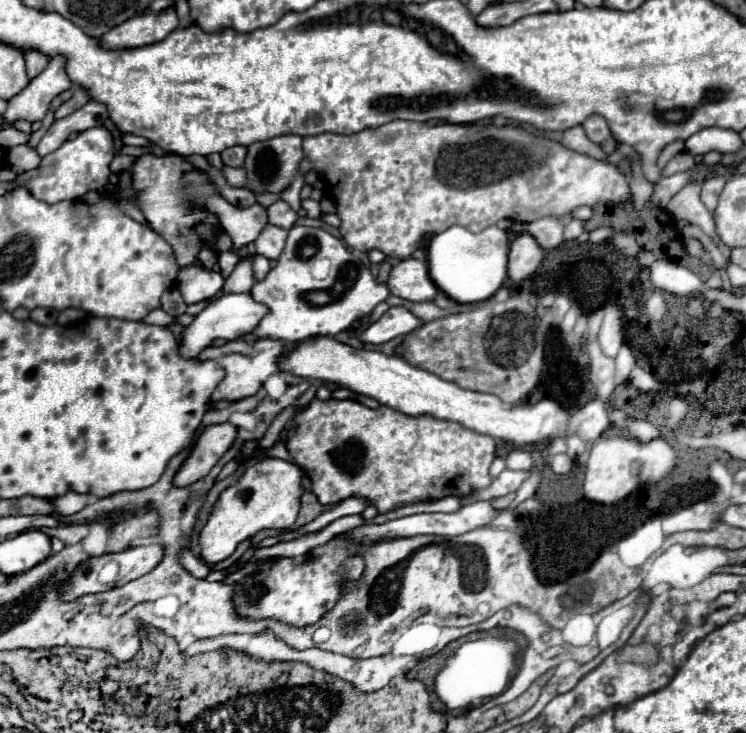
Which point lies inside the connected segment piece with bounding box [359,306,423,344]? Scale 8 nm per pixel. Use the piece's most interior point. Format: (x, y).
(397, 321)

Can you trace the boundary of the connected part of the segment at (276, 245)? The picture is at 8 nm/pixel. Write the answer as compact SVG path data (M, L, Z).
M267 224L259 238L255 240L255 246L257 246L257 254L269 258L269 260L277 260L283 246L285 246L285 238L287 238L287 230L279 228L279 226L273 226L273 224Z

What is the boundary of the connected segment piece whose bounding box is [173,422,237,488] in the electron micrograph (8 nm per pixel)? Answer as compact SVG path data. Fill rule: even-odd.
M229 422L207 426L201 432L201 436L199 436L197 444L193 446L191 454L187 456L187 460L177 470L173 484L177 488L183 488L183 486L197 482L199 478L207 476L209 470L215 466L215 462L223 456L223 452L233 444L235 434L237 434L237 428Z

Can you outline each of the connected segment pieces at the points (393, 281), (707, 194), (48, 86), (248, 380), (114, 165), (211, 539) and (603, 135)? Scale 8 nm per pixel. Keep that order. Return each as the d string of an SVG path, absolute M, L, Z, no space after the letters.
M415 258L401 260L397 266L393 266L387 288L393 296L411 300L411 302L425 302L433 300L435 294L439 292L435 282L431 282L427 264Z
M715 176L715 178L709 178L701 184L701 202L707 206L707 210L711 214L715 214L715 208L717 208L717 202L719 202L719 194L723 192L723 186L727 182L727 176Z
M55 56L49 60L47 68L27 84L27 88L23 88L15 98L9 100L3 120L7 124L13 124L17 120L43 120L43 116L49 110L49 102L63 90L69 90L71 86L73 84L65 74L65 58Z
M259 338L255 340L253 344L247 344L245 340L233 340L233 342L227 342L225 346L221 348L215 348L215 346L209 346L207 350L203 350L197 360L199 362L205 362L205 360L215 360L219 366L223 366L225 370L225 378L217 384L211 400L213 402L219 402L219 400L229 400L229 402L237 402L241 398L247 398L247 396L253 396L259 386L267 380L267 376L279 372L279 358L295 344L287 344L287 342L279 342L279 340L271 340L271 338Z
M117 154L115 158L113 158L113 162L109 164L109 168L111 168L111 172L115 172L115 174L119 174L119 172L123 172L123 170L127 170L131 164L133 164L133 156L121 156L121 154Z
M263 458L255 464L249 464L243 476L219 494L205 526L199 532L199 558L205 564L215 566L229 558L243 540L249 540L259 530L291 528L305 494L303 480L307 480L307 472L295 462L287 462L281 458Z
M599 114L589 116L583 122L583 128L585 128L589 140L595 142L595 144L599 144L607 154L611 154L617 148L617 140L615 140L613 132L609 130L609 126L607 126L607 122L605 122L603 116L599 116Z

